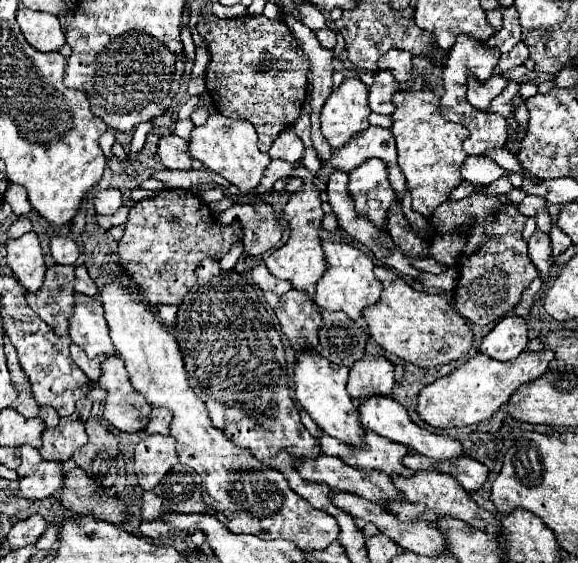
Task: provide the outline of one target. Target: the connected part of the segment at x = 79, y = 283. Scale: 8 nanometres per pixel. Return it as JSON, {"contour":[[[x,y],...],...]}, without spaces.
{"contour":[[[78,265],[78,267],[74,267],[74,273],[76,273],[76,285],[74,285],[76,291],[94,297],[94,295],[98,293],[98,287],[96,287],[96,283],[90,279],[86,267],[84,267],[84,265]]]}

